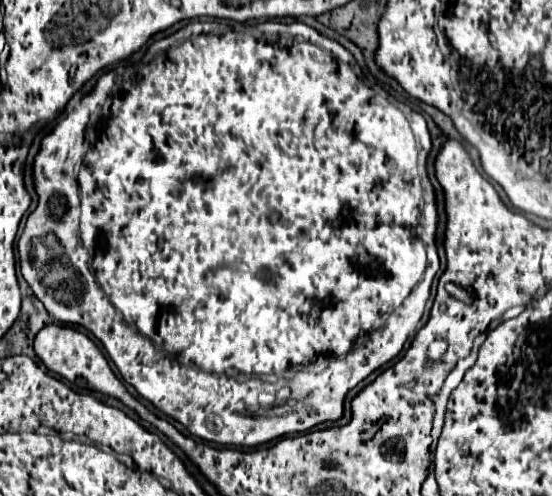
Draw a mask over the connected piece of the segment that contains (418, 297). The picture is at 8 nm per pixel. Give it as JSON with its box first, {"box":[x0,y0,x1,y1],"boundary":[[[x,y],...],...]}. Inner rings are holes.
{"box":[19,22,439,446],"boundary":[[[191,22],[153,42],[141,62],[125,66],[125,70],[119,66],[105,72],[97,80],[93,92],[89,92],[81,104],[59,120],[53,132],[43,138],[39,156],[33,160],[33,180],[39,200],[37,208],[27,218],[19,240],[19,264],[25,282],[55,320],[85,326],[103,344],[127,384],[131,384],[155,408],[179,420],[193,436],[207,442],[223,446],[259,446],[285,434],[307,432],[323,422],[343,418],[343,402],[347,392],[377,368],[391,362],[401,352],[411,330],[415,330],[415,326],[418,329],[417,322],[425,312],[430,288],[439,270],[439,256],[435,248],[438,213],[434,189],[426,170],[426,160],[431,152],[427,122],[420,113],[391,96],[380,84],[374,84],[370,90],[370,83],[377,82],[363,74],[353,54],[339,46],[339,42],[301,22],[261,22],[253,26]],[[69,196],[79,198],[79,238],[77,204],[71,204],[73,200],[69,200]],[[39,214],[61,214],[55,238],[63,246],[71,266],[77,270],[75,284],[61,282],[69,280],[69,272],[59,272],[65,276],[59,276],[59,282],[41,282],[39,270],[29,264],[29,260],[35,258],[35,244],[39,242]]]}

